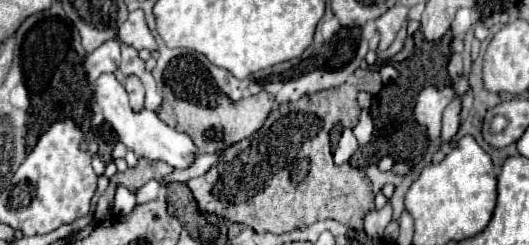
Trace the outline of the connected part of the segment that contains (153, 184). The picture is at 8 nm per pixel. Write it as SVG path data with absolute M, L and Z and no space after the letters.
M150 179L148 183L144 183L138 191L136 191L136 197L138 197L138 203L146 203L146 201L152 201L158 197L162 185L156 181L156 179Z

